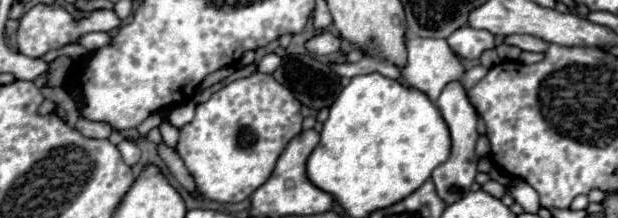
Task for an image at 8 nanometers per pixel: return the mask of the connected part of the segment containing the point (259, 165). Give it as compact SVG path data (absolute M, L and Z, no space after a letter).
M251 74L247 78L235 80L215 92L209 102L199 104L193 122L179 130L177 152L185 162L187 170L195 178L199 192L213 202L243 202L249 198L273 172L275 162L287 142L301 132L303 116L301 104L283 84L277 84L273 76Z

